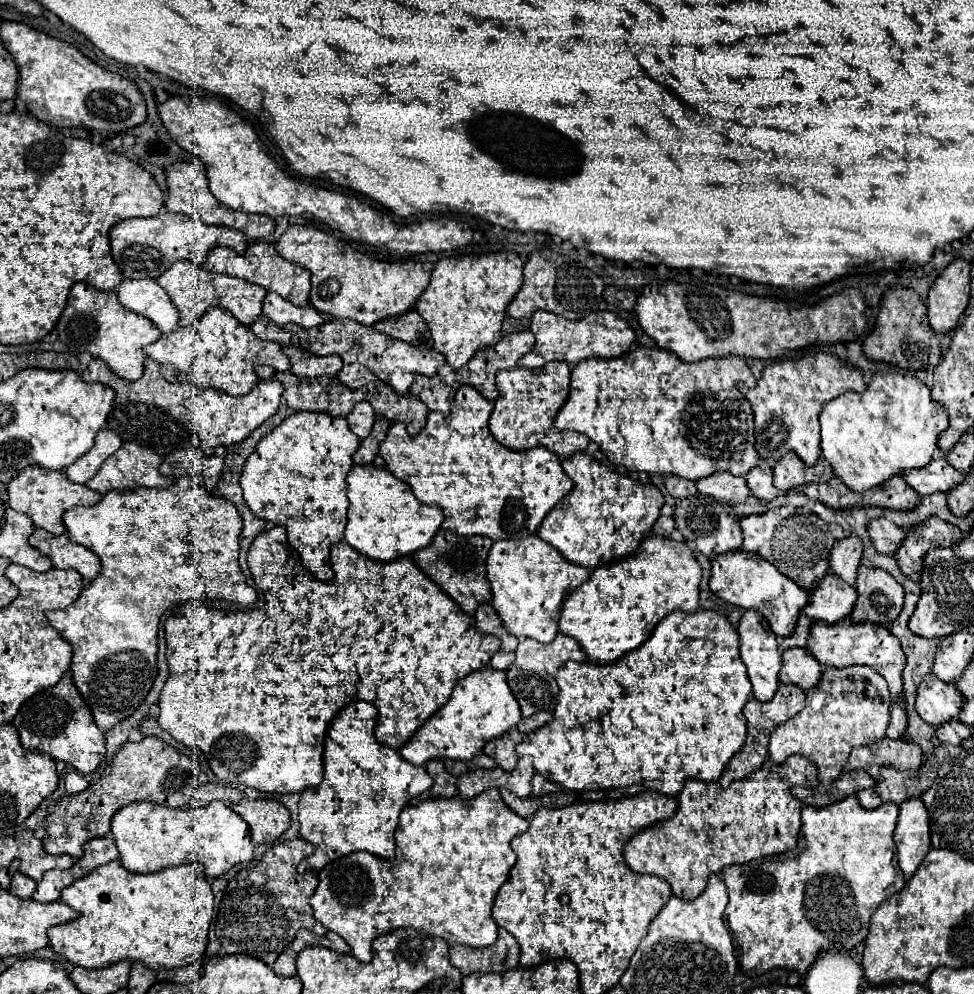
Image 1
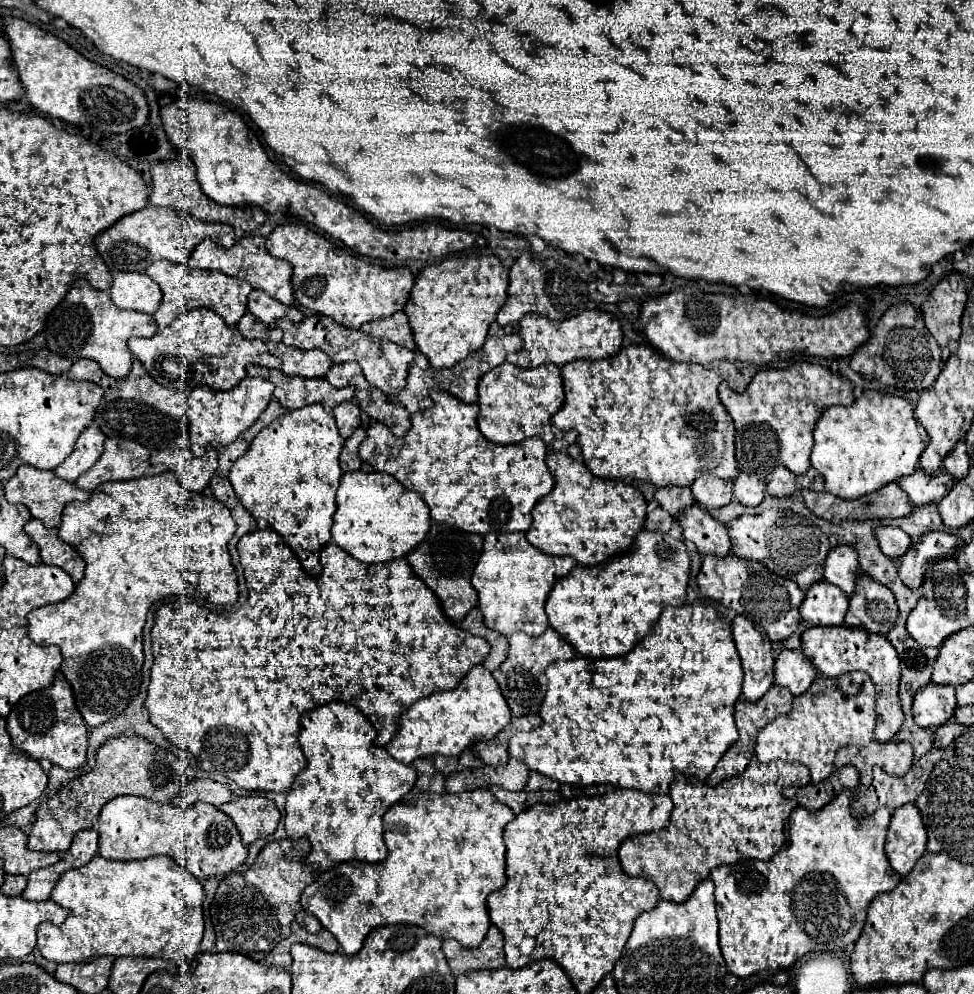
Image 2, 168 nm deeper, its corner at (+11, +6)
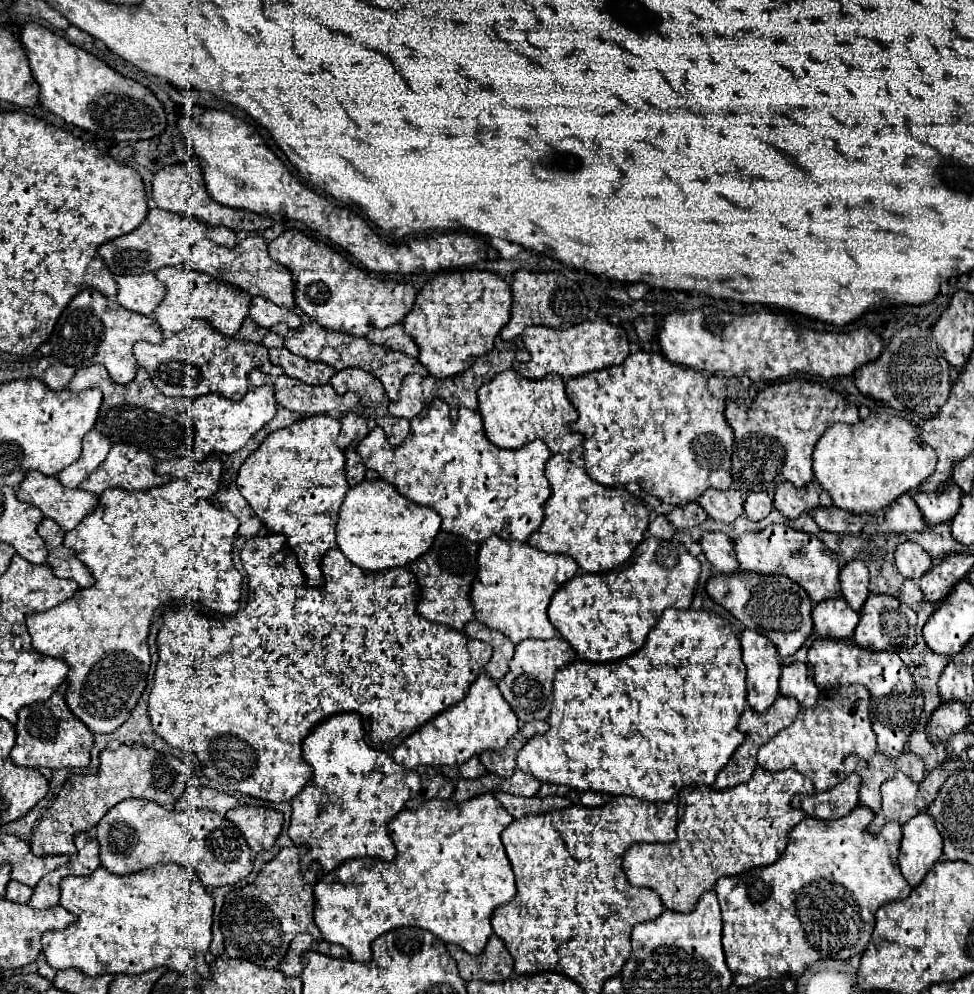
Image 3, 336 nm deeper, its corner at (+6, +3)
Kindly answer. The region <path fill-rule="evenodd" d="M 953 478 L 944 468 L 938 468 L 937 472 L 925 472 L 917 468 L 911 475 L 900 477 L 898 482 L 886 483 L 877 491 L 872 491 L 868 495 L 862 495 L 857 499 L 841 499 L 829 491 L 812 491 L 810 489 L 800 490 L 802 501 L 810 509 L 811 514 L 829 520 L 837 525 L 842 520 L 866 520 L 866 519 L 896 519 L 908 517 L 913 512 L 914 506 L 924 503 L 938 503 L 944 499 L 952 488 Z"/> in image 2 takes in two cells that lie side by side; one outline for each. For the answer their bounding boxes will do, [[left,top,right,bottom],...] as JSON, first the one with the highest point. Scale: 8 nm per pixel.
[[898,468,952,506],[800,482,914,525]]

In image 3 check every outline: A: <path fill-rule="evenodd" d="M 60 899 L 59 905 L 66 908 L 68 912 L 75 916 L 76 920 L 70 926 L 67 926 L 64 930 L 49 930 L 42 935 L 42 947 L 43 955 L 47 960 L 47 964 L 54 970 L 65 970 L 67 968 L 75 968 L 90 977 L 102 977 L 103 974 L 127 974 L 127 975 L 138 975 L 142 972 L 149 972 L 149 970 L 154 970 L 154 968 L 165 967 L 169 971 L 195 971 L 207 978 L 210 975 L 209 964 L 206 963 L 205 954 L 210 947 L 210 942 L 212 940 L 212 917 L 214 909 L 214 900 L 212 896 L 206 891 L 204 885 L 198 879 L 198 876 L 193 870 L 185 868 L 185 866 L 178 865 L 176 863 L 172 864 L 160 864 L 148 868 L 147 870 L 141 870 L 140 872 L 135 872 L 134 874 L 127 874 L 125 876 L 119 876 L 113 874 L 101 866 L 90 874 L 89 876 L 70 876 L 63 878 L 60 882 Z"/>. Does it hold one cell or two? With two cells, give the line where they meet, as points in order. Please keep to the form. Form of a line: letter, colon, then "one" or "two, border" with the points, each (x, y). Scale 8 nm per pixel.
A: one

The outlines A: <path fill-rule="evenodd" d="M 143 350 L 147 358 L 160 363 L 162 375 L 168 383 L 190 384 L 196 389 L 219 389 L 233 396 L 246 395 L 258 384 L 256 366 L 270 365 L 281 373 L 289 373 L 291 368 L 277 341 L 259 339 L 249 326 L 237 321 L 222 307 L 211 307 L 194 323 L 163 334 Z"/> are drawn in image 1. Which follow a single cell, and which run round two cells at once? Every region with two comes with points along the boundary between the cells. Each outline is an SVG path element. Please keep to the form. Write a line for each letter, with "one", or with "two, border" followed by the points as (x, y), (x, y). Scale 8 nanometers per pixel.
A: one

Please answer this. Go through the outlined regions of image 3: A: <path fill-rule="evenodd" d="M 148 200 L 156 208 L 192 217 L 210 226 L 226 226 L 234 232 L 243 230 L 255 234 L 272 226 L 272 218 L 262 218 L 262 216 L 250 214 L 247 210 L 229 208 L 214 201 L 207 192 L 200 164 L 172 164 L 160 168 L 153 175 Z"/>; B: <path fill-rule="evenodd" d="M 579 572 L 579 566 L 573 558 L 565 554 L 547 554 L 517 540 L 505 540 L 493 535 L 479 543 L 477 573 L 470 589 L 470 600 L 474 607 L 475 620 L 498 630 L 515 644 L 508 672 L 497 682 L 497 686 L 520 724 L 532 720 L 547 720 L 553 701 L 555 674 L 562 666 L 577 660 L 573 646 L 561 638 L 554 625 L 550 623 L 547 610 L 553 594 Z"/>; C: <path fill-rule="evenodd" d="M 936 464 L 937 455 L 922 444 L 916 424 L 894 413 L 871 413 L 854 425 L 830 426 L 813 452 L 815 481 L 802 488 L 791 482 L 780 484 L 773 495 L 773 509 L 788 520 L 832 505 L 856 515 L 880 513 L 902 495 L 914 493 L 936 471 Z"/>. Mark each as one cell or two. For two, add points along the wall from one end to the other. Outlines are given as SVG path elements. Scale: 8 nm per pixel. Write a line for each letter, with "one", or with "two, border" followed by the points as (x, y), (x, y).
A: one
B: two, border (558, 634), (547, 639), (529, 637), (515, 645)
C: two, border (815, 481), (829, 496), (833, 504)

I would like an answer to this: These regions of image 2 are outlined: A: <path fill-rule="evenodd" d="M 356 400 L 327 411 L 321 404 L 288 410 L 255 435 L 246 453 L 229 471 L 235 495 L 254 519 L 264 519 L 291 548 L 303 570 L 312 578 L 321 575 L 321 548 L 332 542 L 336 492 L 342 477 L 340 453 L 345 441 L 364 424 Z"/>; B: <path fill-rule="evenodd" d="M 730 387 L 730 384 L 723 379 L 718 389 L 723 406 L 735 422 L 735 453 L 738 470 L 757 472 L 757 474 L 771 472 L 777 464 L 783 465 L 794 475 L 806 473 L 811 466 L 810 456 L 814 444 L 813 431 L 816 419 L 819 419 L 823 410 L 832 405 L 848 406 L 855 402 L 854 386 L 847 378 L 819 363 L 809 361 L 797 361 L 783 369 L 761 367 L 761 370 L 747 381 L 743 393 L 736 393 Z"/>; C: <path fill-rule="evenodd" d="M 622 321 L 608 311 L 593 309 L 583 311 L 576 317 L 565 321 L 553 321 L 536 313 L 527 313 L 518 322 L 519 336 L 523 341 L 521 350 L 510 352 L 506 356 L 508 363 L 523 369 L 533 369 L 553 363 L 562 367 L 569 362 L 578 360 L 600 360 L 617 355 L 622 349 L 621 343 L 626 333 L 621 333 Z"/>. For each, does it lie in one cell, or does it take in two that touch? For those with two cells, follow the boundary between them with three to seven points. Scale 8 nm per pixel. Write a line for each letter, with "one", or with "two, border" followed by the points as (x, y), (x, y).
A: two, border (332, 412), (337, 430), (345, 439)
B: one
C: one

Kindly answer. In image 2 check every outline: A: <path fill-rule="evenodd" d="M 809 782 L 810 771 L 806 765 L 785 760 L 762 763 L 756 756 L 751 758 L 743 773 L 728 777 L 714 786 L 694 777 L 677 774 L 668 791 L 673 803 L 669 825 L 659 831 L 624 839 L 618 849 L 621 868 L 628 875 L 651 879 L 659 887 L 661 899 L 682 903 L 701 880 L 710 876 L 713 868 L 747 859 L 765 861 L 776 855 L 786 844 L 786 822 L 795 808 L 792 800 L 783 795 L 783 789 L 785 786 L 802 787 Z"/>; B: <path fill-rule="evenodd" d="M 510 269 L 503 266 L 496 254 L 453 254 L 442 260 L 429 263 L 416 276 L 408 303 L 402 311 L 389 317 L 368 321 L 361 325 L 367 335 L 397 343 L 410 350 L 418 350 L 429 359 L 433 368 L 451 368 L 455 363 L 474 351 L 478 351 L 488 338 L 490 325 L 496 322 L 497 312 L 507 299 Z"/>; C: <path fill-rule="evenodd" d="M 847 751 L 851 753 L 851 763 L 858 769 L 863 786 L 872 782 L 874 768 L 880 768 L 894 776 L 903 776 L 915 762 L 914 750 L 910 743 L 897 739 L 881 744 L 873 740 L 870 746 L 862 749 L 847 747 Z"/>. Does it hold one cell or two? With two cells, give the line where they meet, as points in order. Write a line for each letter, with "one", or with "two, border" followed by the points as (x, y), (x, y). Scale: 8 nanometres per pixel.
A: one
B: two, border (403, 310), (412, 331), (416, 349)
C: one

